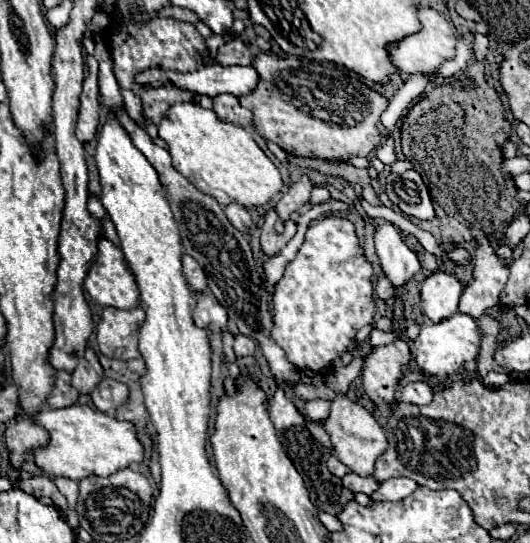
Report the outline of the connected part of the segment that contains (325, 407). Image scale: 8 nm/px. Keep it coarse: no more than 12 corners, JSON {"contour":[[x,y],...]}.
{"contour":[[327,399],[309,401],[305,405],[309,417],[325,419],[331,407]]}

